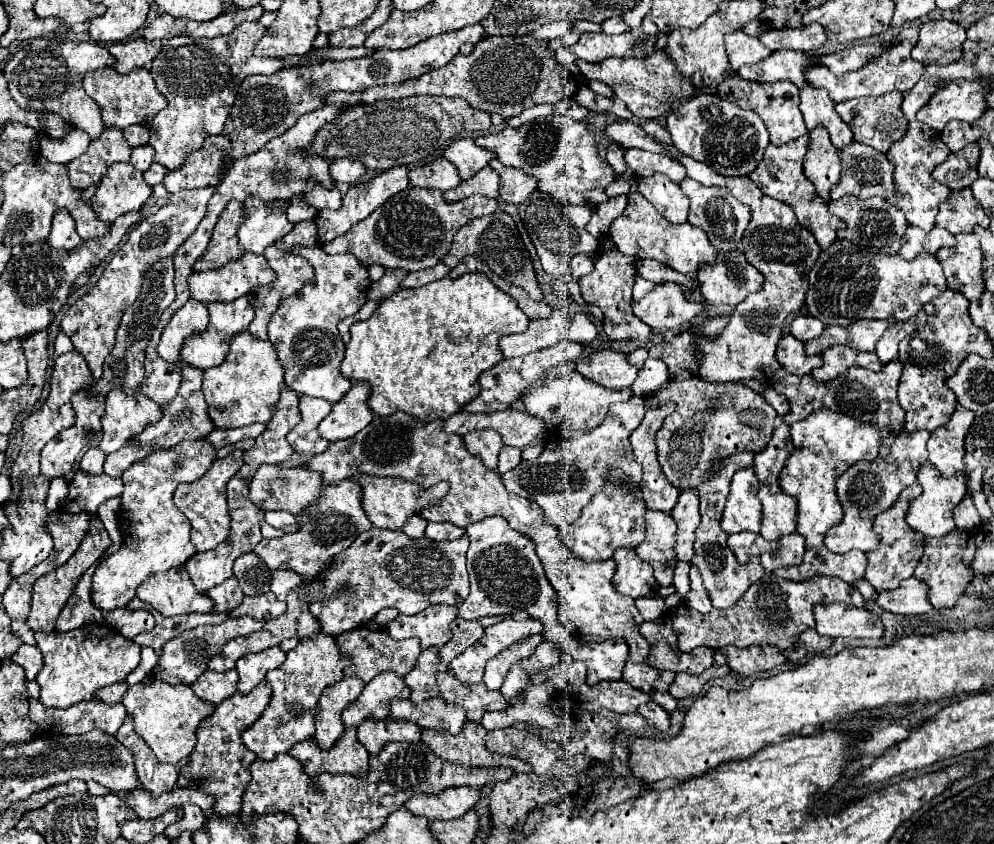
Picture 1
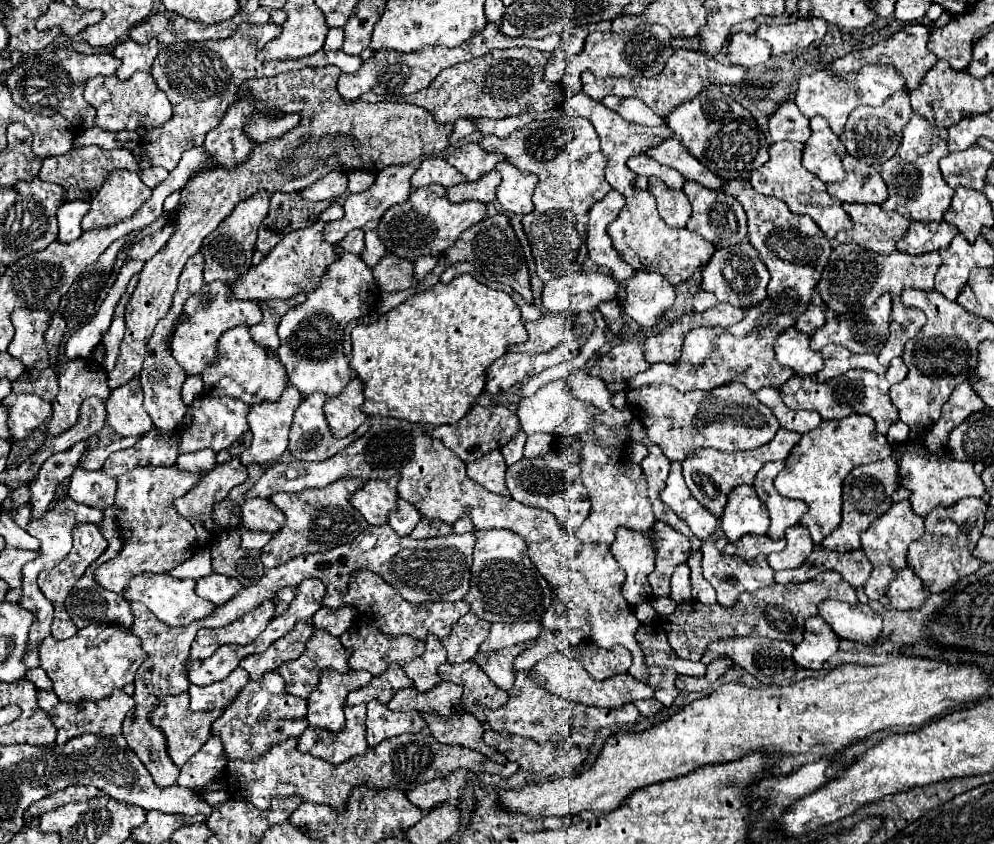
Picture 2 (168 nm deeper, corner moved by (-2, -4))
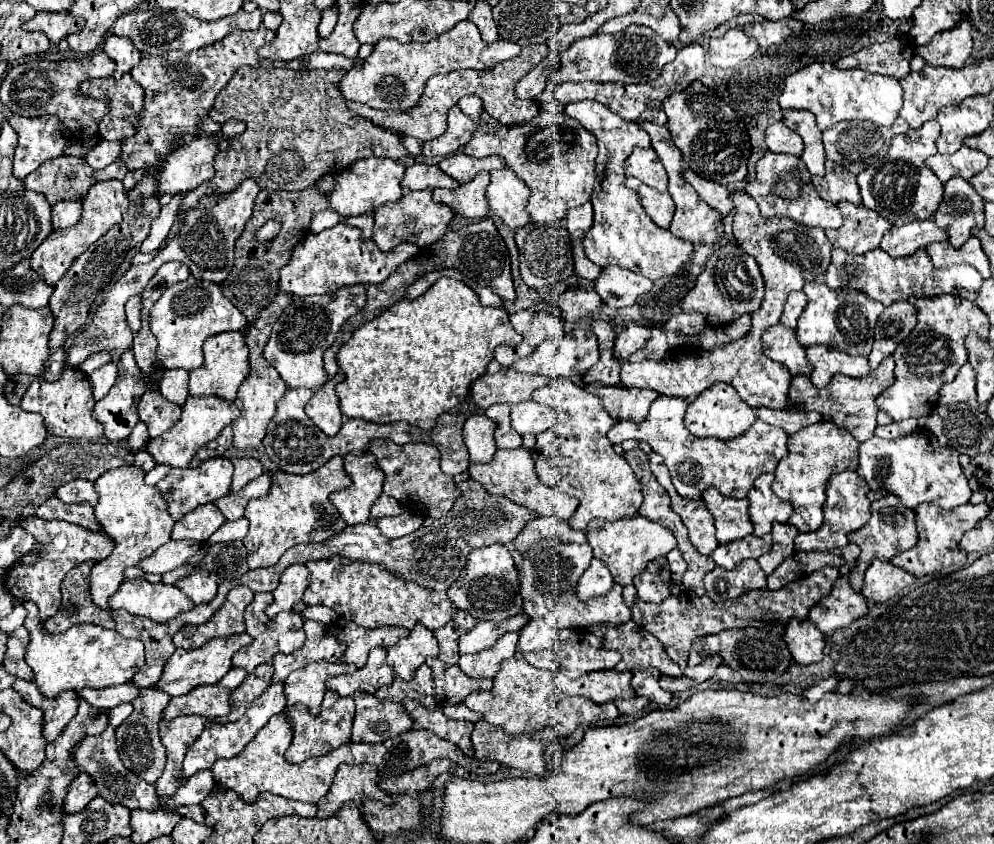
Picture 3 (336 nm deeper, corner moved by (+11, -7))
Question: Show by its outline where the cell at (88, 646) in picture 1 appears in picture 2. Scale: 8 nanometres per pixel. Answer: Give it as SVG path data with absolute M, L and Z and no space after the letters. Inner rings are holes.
M89 625L79 629L73 637L57 641L45 637L39 647L41 667L53 683L53 691L63 703L79 701L99 701L109 697L113 689L121 689L127 683L133 683L139 665L147 659L139 645L139 637L131 629L117 625Z

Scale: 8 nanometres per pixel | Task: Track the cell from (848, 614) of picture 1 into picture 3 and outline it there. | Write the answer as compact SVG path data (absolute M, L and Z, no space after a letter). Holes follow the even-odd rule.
M844 574L836 580L830 596L822 598L814 608L810 608L810 620L824 634L832 634L838 628L844 628L868 612L866 600L860 590L850 582L850 574Z

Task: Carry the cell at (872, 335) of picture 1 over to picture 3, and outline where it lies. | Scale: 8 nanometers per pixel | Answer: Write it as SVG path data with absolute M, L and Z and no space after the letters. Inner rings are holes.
M808 280L804 284L804 292L808 296L808 306L798 320L798 342L802 346L824 344L838 348L852 356L868 356L874 342L874 326L884 310L882 304L870 300L864 292L858 290L832 290L824 282Z

